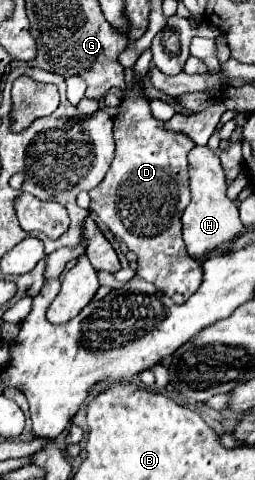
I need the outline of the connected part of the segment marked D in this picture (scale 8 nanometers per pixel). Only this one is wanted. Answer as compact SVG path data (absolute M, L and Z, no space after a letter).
M132 81L114 117L116 155L104 181L90 191L94 211L116 239L138 255L138 275L154 283L174 303L184 303L202 283L202 265L186 253L180 217L190 203L188 151L196 145L188 135L170 131L150 111L142 81Z

